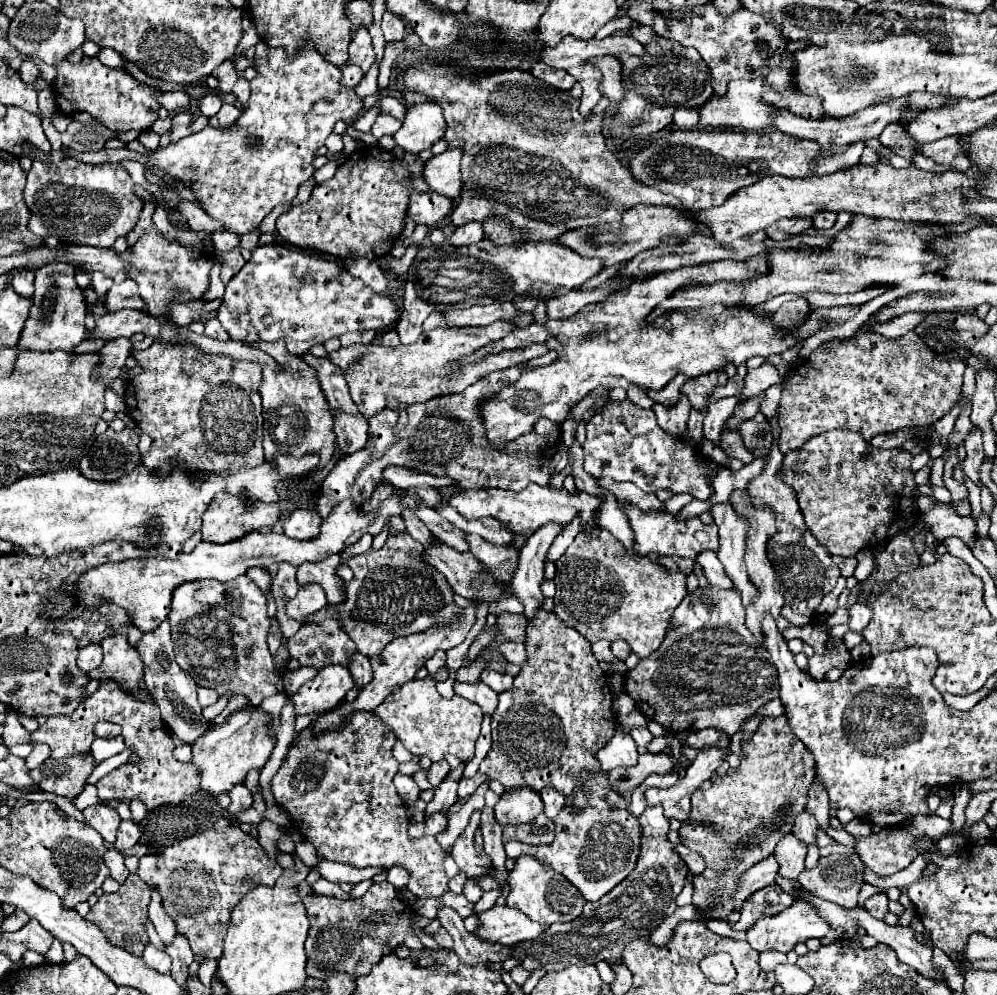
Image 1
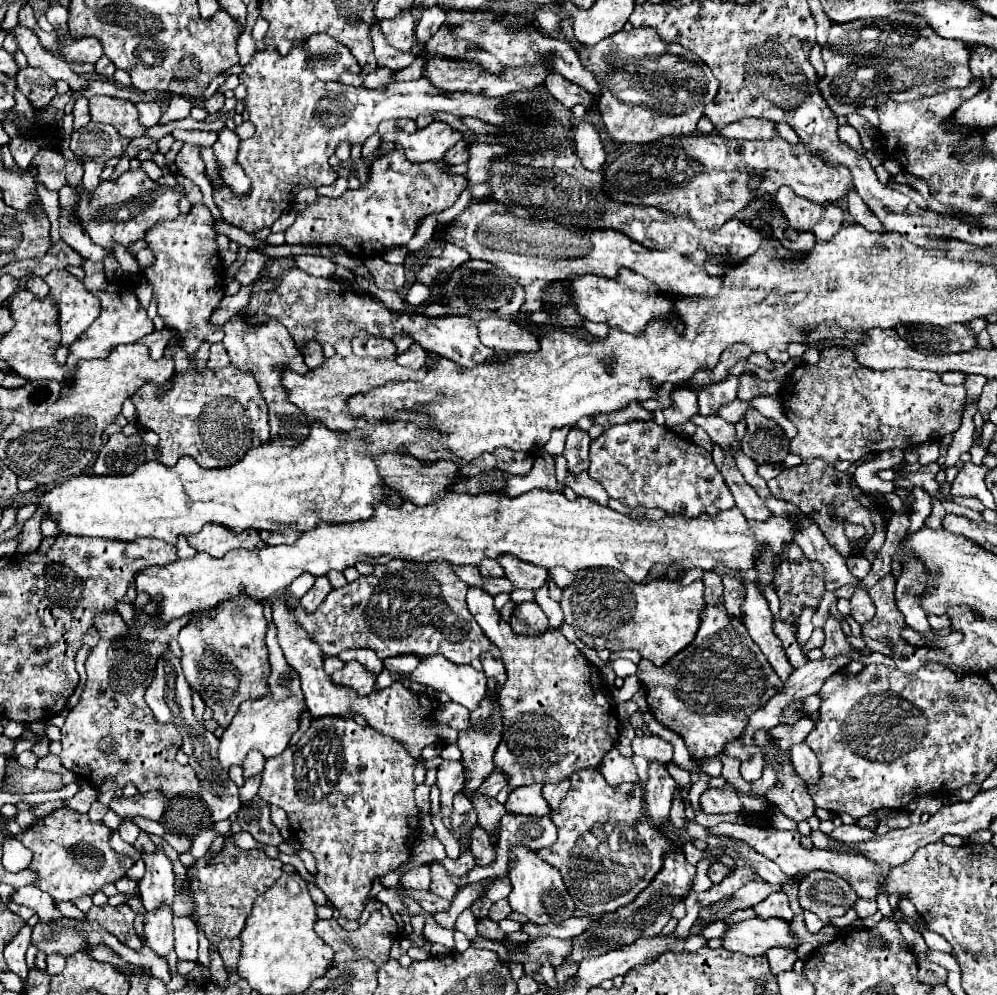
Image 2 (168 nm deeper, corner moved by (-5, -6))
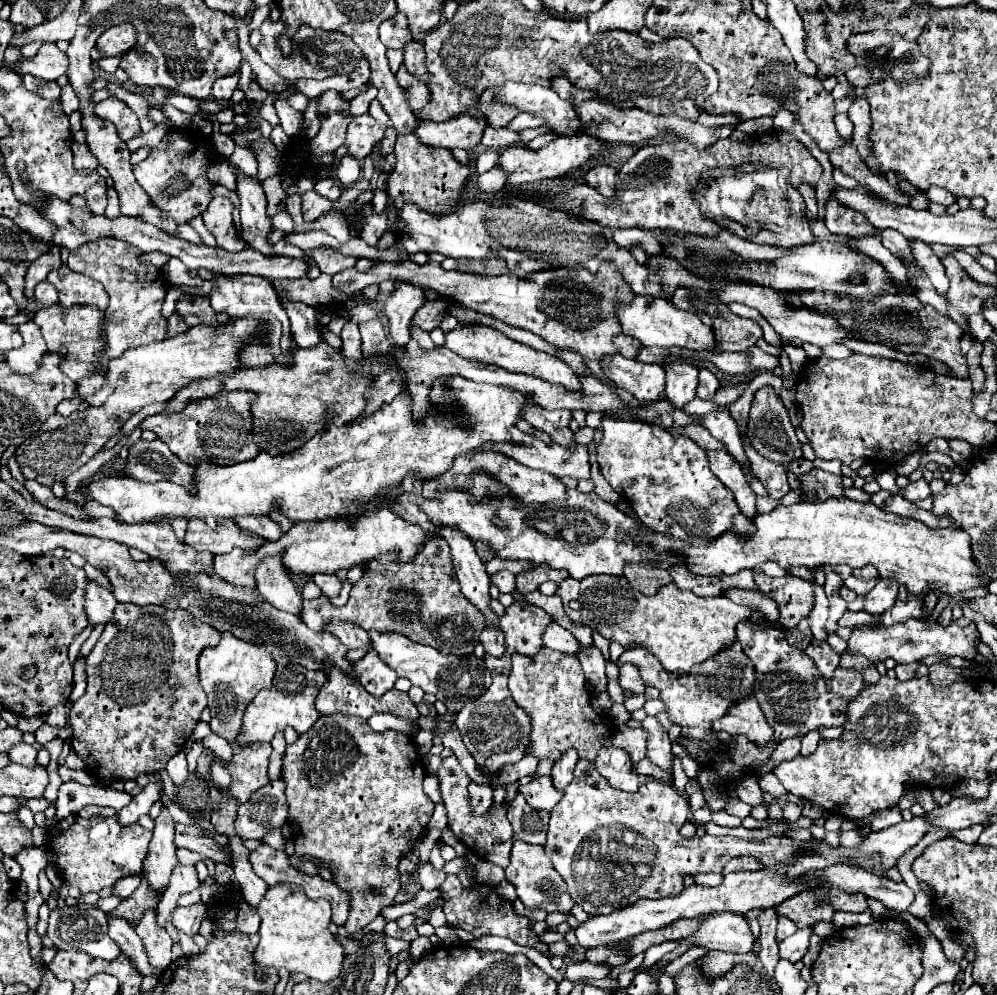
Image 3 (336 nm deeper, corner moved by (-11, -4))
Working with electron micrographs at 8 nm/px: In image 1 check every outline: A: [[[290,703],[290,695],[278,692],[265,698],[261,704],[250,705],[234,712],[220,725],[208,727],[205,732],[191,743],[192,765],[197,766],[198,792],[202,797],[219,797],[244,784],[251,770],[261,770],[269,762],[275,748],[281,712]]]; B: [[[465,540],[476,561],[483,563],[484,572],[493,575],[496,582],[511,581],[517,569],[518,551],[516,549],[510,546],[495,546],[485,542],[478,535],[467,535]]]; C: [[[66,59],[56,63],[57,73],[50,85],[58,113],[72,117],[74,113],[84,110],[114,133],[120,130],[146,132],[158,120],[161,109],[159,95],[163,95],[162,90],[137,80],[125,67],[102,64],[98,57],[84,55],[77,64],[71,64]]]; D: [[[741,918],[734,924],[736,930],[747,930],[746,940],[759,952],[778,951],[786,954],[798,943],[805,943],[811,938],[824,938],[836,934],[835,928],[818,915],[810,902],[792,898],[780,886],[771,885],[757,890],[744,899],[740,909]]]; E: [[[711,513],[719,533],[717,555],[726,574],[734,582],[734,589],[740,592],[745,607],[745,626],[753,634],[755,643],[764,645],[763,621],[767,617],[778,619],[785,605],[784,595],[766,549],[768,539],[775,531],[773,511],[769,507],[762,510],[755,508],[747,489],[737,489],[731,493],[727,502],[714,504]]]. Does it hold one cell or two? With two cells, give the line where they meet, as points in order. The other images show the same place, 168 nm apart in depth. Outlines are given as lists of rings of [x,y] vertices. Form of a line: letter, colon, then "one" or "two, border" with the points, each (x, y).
A: two, border (256, 706), (268, 716), (266, 726), (269, 736), (274, 741)
B: one
C: one
D: two, border (795, 899), (782, 911), (758, 919), (748, 930)
E: two, border (729, 500), (749, 523), (744, 546), (744, 568), (748, 580), (756, 593), (744, 606)

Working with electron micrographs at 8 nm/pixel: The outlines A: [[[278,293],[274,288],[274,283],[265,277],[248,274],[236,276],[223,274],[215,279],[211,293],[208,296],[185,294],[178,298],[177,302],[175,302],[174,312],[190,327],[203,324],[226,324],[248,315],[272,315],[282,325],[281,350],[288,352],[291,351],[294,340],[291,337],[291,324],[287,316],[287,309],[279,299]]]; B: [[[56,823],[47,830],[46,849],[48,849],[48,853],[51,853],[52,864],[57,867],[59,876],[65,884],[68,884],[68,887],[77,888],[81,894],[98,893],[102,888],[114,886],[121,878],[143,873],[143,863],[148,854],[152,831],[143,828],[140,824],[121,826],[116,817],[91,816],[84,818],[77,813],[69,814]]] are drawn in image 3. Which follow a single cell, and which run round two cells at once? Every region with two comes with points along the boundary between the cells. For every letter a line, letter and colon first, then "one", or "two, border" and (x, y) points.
A: two, border (208, 296), (210, 305), (224, 313), (230, 320)
B: one

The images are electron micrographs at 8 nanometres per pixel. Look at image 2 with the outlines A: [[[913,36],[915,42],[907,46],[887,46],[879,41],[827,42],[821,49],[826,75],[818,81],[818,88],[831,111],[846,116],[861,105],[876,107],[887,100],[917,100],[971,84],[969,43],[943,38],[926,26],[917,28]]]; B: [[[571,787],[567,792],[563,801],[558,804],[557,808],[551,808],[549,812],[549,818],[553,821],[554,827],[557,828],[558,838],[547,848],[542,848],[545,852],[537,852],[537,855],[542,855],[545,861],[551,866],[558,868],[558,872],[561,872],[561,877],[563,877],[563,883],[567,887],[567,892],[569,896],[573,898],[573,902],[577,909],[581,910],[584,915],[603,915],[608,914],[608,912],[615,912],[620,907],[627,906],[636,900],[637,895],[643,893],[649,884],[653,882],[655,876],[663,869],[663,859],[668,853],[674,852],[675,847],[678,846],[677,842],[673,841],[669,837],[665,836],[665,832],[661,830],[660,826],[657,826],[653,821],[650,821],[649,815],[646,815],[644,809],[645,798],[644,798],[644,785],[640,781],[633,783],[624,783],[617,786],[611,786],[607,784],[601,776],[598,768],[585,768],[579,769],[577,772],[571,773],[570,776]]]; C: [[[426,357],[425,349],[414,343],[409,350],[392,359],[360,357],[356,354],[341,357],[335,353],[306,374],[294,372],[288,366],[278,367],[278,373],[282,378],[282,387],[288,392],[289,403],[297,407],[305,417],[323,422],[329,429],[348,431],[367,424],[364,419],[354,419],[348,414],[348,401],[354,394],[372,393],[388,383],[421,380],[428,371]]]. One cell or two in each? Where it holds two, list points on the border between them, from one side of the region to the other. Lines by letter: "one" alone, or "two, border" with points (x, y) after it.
A: one
B: one
C: two, border (395, 357), (394, 359), (398, 363), (412, 369), (425, 365)

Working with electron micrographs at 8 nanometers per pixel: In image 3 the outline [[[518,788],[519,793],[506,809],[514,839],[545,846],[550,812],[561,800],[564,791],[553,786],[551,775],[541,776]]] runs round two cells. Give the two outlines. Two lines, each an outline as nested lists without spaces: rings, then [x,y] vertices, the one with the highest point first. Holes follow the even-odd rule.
[[[541,776],[526,785],[519,785],[519,793],[524,796],[525,801],[537,810],[551,812],[558,804],[564,794],[553,786],[550,776]]]
[[[520,793],[506,809],[508,822],[513,829],[514,839],[528,844],[546,845],[550,813],[532,808]]]

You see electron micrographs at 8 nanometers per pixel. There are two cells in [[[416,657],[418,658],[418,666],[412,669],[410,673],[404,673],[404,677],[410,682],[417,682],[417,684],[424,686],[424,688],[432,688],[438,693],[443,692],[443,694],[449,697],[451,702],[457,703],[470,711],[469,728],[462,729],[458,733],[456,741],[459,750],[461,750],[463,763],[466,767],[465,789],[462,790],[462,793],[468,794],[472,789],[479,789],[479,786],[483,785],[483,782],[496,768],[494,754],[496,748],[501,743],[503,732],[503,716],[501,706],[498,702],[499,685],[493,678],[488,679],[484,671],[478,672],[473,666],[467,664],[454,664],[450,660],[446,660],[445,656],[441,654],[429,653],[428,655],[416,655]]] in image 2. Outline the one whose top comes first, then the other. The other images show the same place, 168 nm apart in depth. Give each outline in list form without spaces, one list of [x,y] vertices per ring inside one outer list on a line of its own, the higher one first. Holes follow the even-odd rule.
[[[438,653],[416,655],[416,657],[418,658],[418,666],[412,669],[410,673],[403,674],[408,681],[417,682],[424,688],[432,688],[438,693],[443,692],[451,702],[457,703],[469,711],[473,711],[481,703],[481,700],[485,699],[488,677],[484,671],[478,672],[473,666],[467,664],[454,664]]]
[[[493,678],[488,679],[485,699],[481,700],[478,707],[470,711],[470,725],[458,733],[456,744],[461,750],[463,763],[466,767],[465,789],[462,793],[470,793],[472,789],[479,789],[483,782],[495,770],[494,754],[502,740],[503,716],[498,702],[499,685]]]

